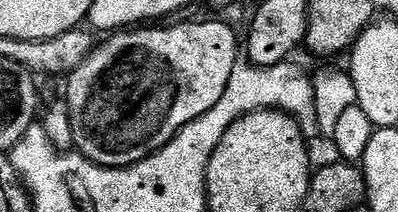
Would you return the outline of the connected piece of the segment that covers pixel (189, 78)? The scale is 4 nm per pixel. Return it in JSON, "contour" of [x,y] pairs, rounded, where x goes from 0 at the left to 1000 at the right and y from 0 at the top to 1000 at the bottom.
{"contour":[[[452,108],[445,127],[362,142],[372,137],[312,137],[264,179],[271,189],[166,373],[188,708],[251,788],[332,788],[407,708],[467,585],[548,495],[598,288],[593,165],[563,108]]]}

